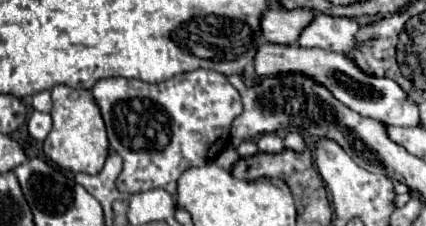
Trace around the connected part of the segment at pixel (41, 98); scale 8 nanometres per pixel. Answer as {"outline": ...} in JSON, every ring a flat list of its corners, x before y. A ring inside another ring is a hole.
{"outline":[[40,91,34,95,32,99,32,107,36,111,44,111,44,113,50,113,50,91]]}

